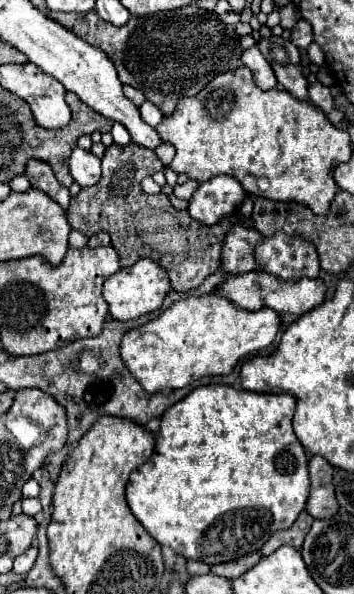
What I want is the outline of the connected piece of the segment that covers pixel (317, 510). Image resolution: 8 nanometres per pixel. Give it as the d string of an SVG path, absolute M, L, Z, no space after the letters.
M314 455L310 459L310 481L312 481L312 489L310 489L310 497L306 503L306 511L314 517L314 519L324 519L324 517L334 517L338 513L338 501L336 501L336 493L334 493L334 485L332 485L332 477L334 477L334 467L320 455Z

